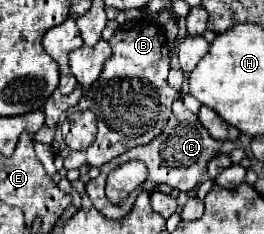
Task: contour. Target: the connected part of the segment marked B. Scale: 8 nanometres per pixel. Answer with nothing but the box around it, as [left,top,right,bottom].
[54,18,180,168]

